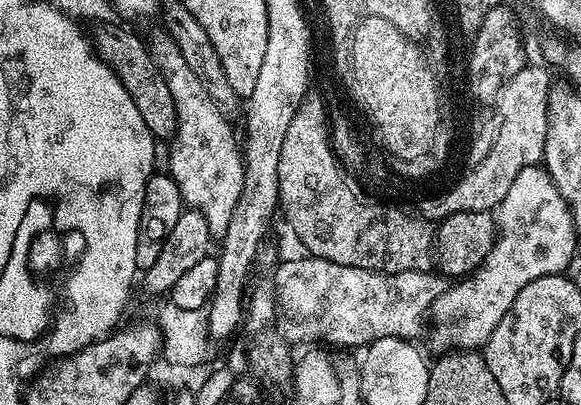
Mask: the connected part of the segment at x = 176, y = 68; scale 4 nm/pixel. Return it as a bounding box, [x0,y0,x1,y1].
[148,33,245,236]

